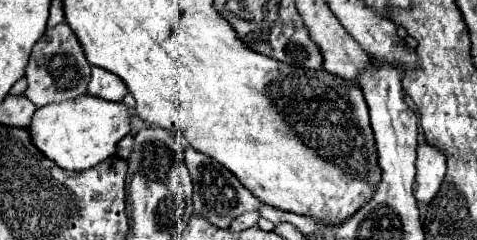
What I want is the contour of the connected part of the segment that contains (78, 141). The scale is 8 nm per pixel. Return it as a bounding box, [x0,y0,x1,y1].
[29,95,131,171]

